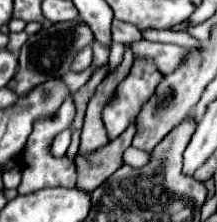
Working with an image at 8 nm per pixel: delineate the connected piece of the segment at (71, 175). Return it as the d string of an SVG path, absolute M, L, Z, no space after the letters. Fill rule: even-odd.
M65 99L63 107L59 107L59 111L55 115L51 115L51 123L41 123L41 133L31 133L27 139L27 145L20 153L18 160L22 173L22 179L19 187L17 188L19 195L27 195L47 189L47 187L65 187L65 189L73 189L75 187L75 163L69 161L67 157L53 157L49 153L49 145L53 141L53 137L57 133L61 133L63 129L67 129L73 121L73 99Z

